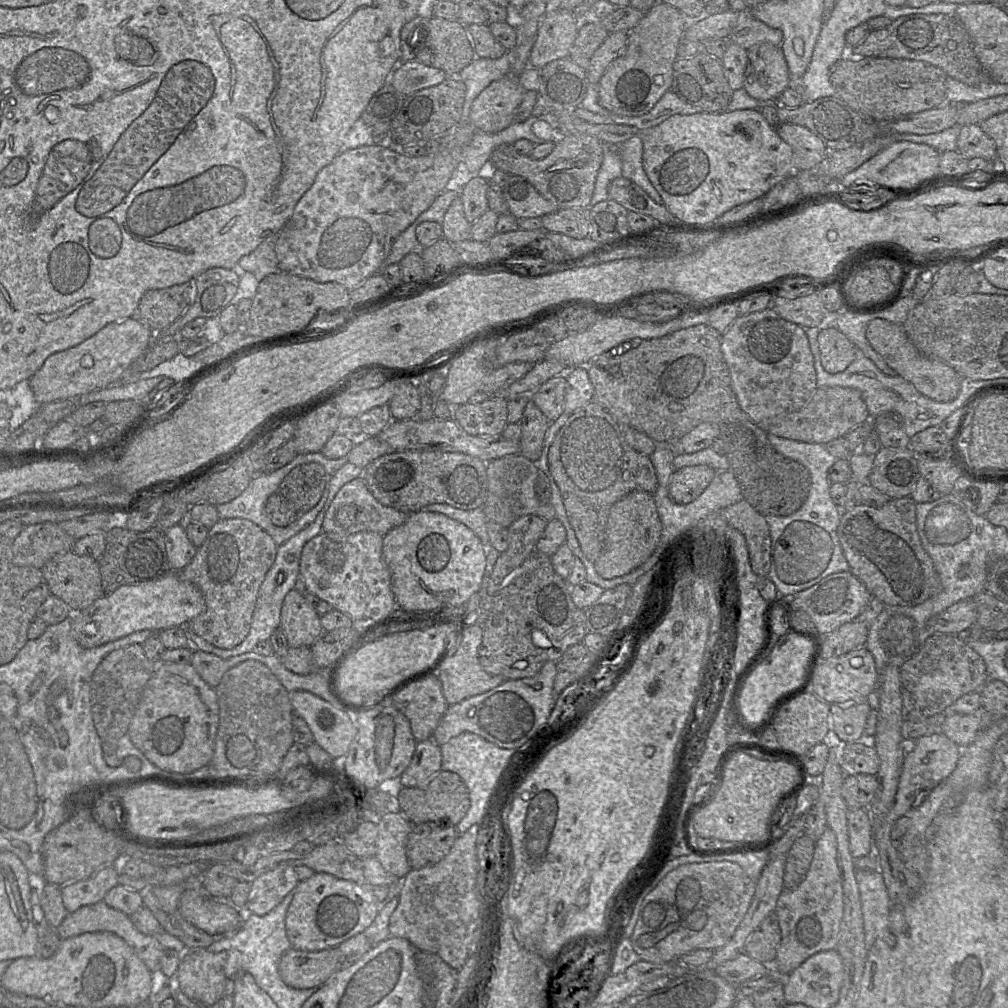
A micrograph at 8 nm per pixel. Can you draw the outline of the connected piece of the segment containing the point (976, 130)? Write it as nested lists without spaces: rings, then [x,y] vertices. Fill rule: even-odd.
[[[979,124],[960,127],[957,151],[968,160],[974,157],[996,160],[996,144],[982,131]]]

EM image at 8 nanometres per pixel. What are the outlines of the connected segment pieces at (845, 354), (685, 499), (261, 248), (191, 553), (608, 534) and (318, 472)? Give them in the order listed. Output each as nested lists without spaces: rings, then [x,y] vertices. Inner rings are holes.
[[[836,327],[820,330],[818,344],[821,365],[830,374],[844,371],[855,360],[855,344]]]
[[[705,465],[674,469],[669,482],[669,495],[677,504],[687,504],[700,496],[710,484],[716,471]]]
[[[274,240],[263,241],[252,252],[243,256],[237,267],[253,274],[259,282],[267,275],[278,272]]]
[[[184,524],[166,531],[166,552],[171,570],[183,570],[194,558],[197,547],[188,539]]]
[[[633,491],[616,502],[610,509],[604,533],[604,545],[593,562],[596,573],[604,579],[624,576],[644,563],[656,548],[662,524],[653,494]]]
[[[316,462],[301,464],[286,475],[277,493],[294,507],[300,517],[318,505],[331,476]]]

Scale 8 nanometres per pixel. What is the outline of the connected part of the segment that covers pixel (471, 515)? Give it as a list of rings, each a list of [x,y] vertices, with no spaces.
[[[437,503],[424,506],[420,511],[440,513],[464,524],[475,533],[475,535],[486,547],[491,547],[489,545],[489,538],[487,534],[488,520],[486,519],[482,508],[476,508],[472,510],[460,510],[447,504]]]

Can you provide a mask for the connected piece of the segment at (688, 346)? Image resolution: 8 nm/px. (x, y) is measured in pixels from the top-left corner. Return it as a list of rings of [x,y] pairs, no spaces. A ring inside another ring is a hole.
[[[700,324],[601,354],[586,365],[594,387],[594,401],[617,423],[644,433],[656,444],[672,444],[701,423],[716,424],[720,430],[719,438],[727,444],[726,457],[730,471],[738,481],[743,499],[764,517],[791,515],[802,506],[808,496],[809,473],[802,465],[778,453],[768,441],[767,433],[740,408],[721,351],[721,341],[722,334],[708,324]]]

